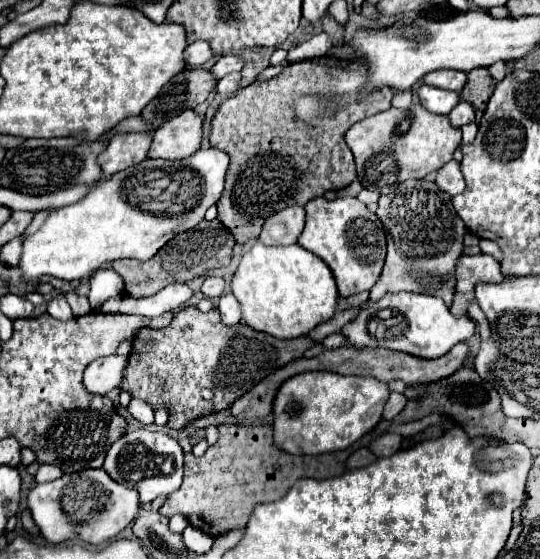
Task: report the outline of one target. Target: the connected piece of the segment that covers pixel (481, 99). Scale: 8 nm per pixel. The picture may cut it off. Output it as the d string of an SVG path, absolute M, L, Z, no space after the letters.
M477 68L477 70L471 70L467 74L467 84L465 88L461 90L461 98L471 102L475 108L479 110L485 110L491 94L493 94L493 88L495 88L495 80L491 78L491 74L487 72L487 68Z

